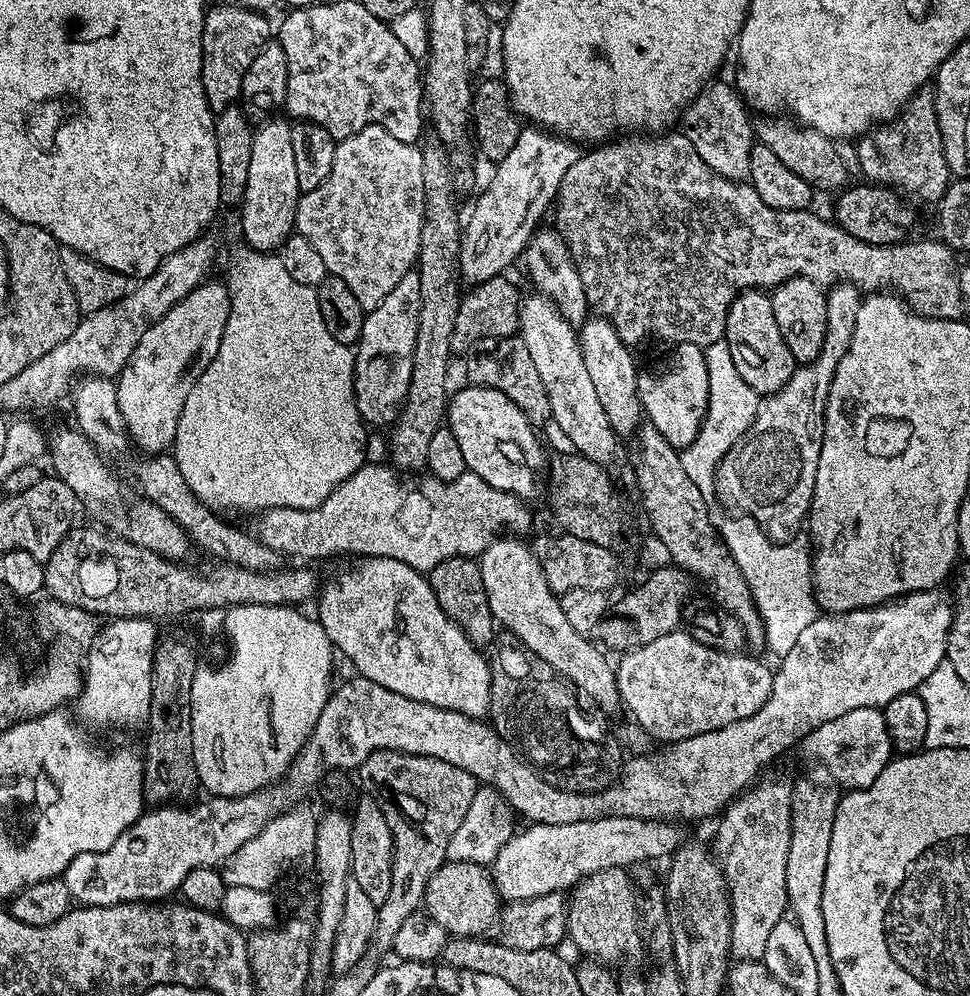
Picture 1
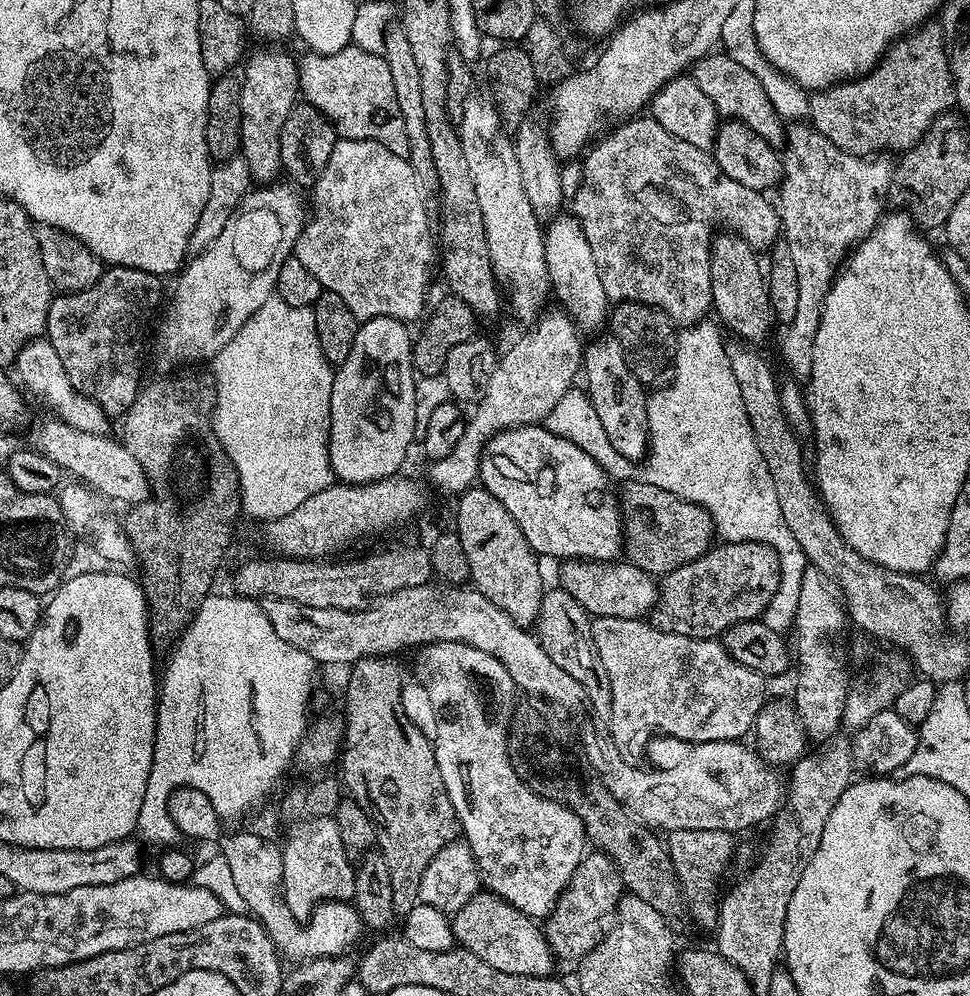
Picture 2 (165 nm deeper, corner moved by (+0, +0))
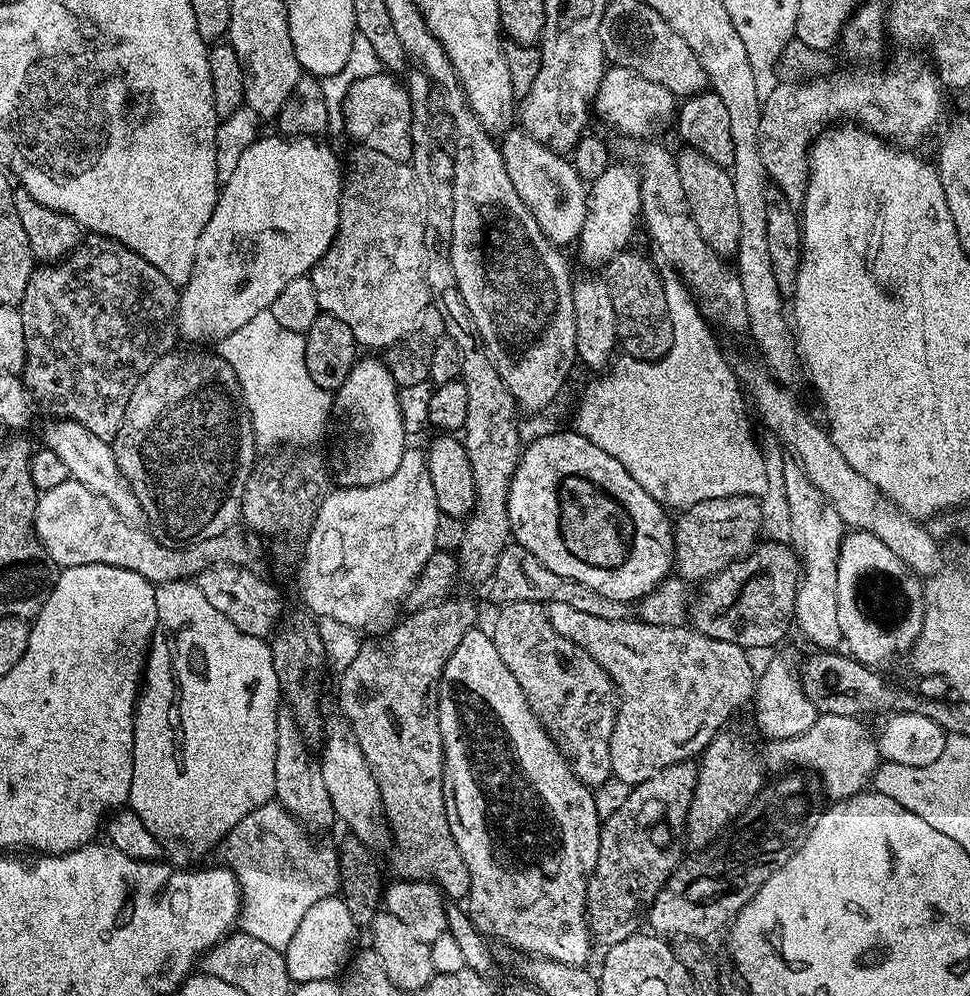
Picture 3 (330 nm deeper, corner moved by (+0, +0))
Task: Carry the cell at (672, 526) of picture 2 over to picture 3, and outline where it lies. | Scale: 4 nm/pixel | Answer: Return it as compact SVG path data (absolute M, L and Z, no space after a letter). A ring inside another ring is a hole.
M727 496L726 498L710 498L697 504L691 504L689 508L679 513L680 517L674 520L674 535L676 538L676 555L674 557L674 572L682 580L689 582L703 582L726 570L734 561L747 556L756 547L760 536L760 523L764 516L760 513L761 501L755 496Z

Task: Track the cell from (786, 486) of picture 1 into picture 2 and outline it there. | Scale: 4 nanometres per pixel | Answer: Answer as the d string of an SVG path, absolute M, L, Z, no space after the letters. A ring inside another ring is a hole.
M796 122L787 129L786 143L782 148L784 174L780 177L778 211L782 221L782 239L790 250L794 271L798 274L798 310L783 329L780 356L784 364L796 376L807 378L812 374L812 347L814 334L818 334L818 322L822 306L838 269L856 245L875 231L882 219L880 195L894 184L894 164L887 155L876 154L871 158L854 154L834 146L817 128L808 122Z

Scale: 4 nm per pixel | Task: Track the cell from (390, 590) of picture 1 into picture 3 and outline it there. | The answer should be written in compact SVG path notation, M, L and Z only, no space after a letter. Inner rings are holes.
M473 626L465 634L462 642L458 642L454 654L450 654L450 662L446 662L440 683L438 722L444 747L444 801L450 822L450 834L454 834L454 842L458 842L458 850L462 850L462 858L470 870L470 890L466 897L466 911L469 918L485 938L505 940L510 947L521 948L519 950L521 953L533 958L553 960L559 964L587 965L588 955L591 954L592 948L594 949L594 941L586 919L588 879L592 877L592 871L598 862L602 812L596 809L596 800L592 797L593 789L575 776L572 765L534 714L522 686L518 686L518 678L514 678L506 662L502 662L491 635L487 631L479 632L479 627Z

